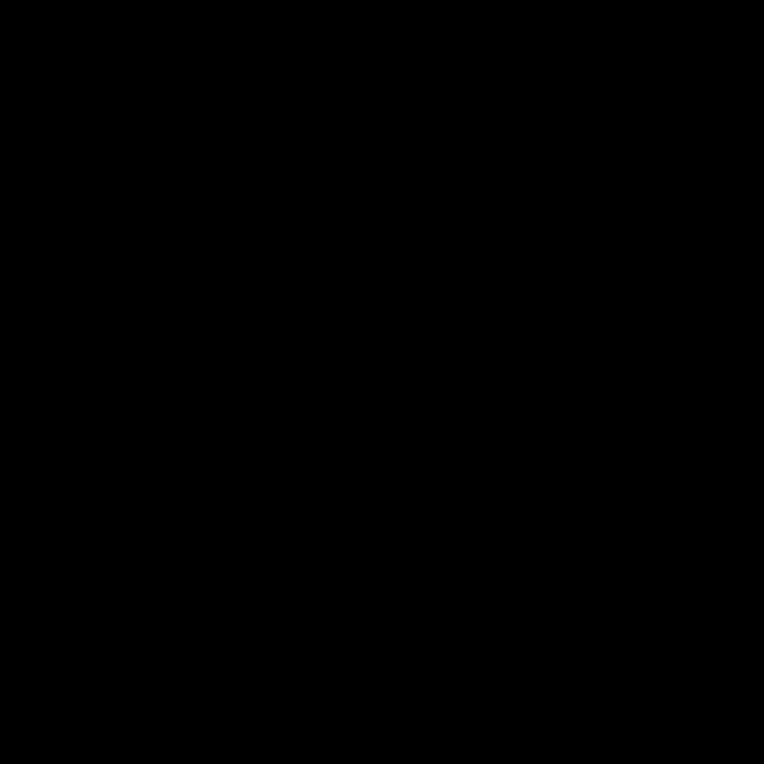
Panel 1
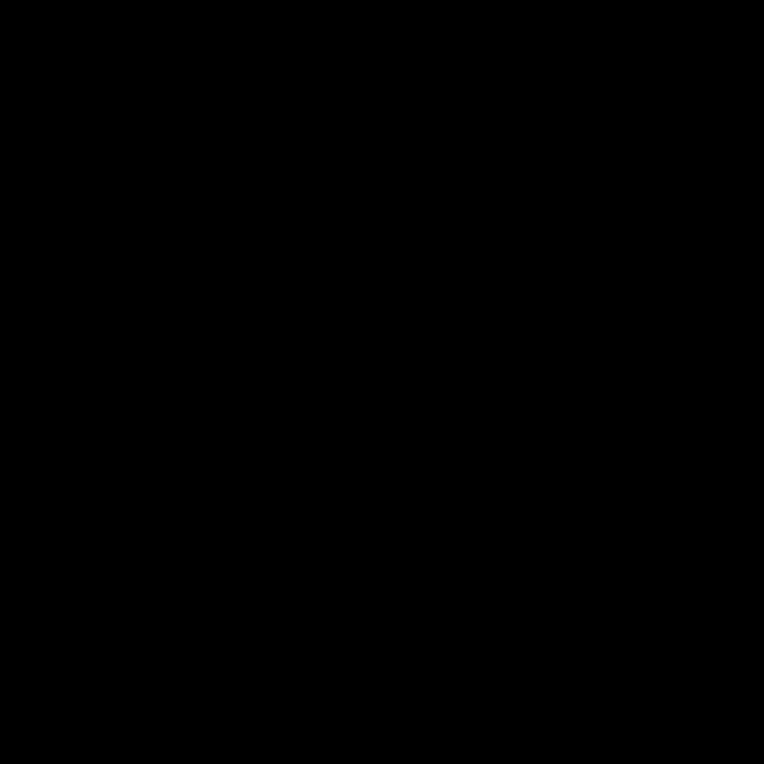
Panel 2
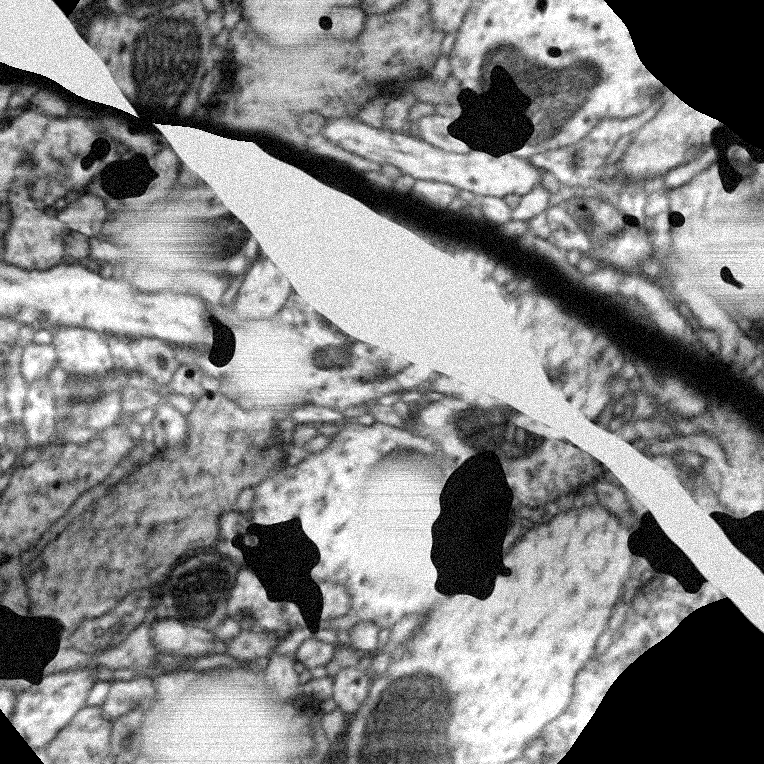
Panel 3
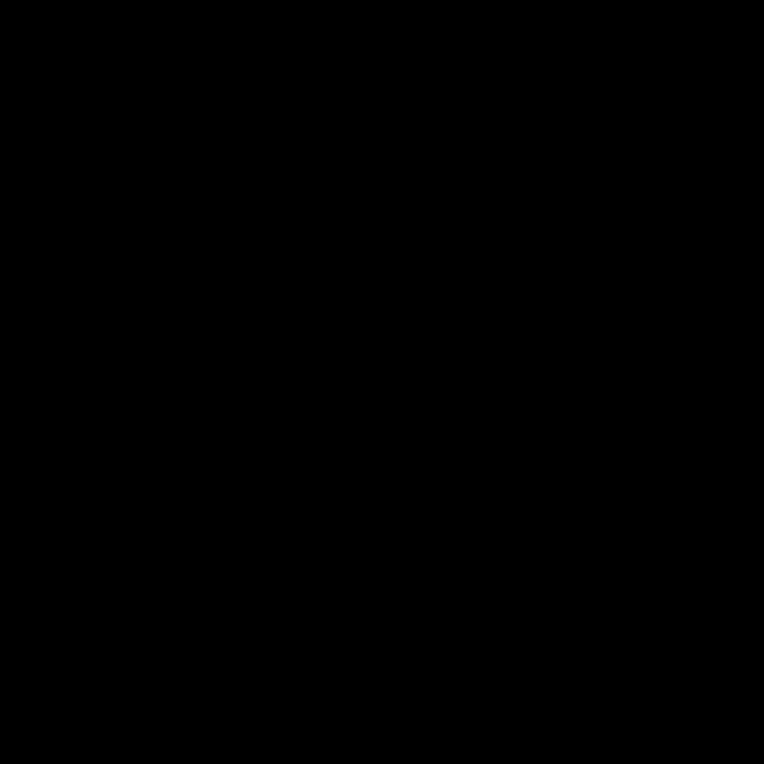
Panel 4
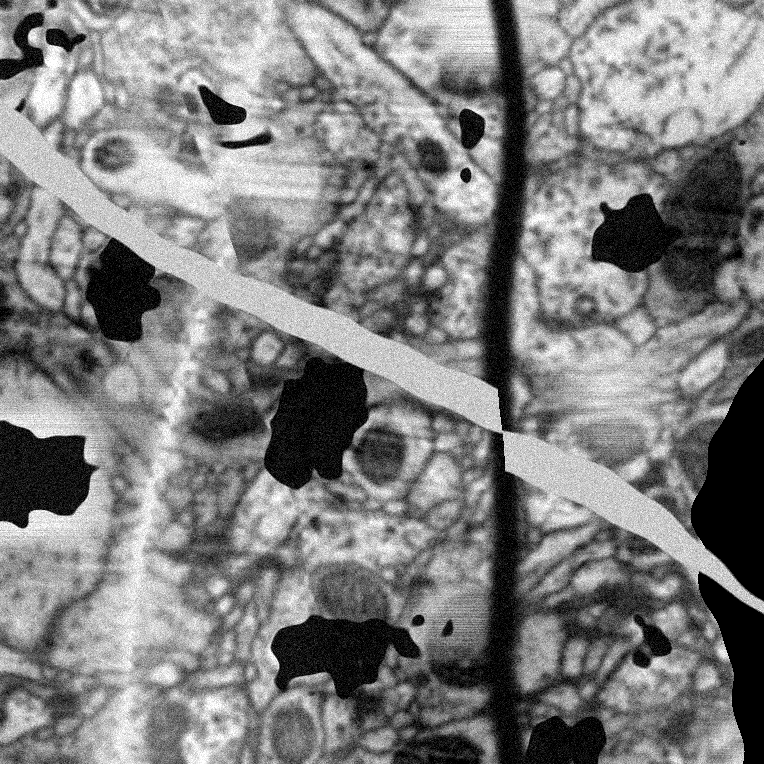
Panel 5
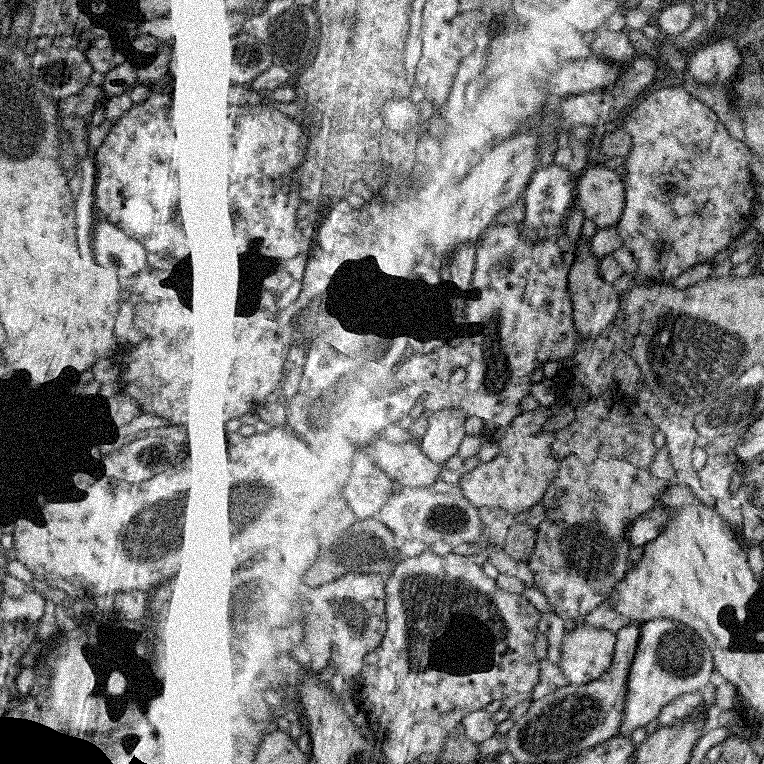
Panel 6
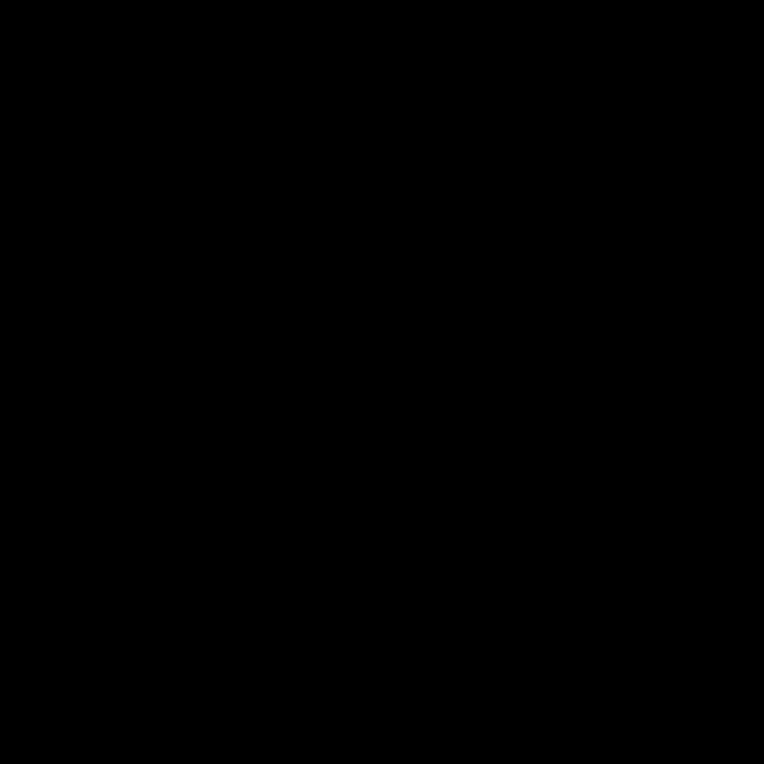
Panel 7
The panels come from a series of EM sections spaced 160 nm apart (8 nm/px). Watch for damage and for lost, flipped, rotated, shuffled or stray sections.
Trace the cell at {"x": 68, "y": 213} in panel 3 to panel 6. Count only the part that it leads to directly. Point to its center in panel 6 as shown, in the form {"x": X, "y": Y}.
{"x": 599, "y": 193}

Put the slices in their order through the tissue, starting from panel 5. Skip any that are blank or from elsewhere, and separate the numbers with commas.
5, 6, 3

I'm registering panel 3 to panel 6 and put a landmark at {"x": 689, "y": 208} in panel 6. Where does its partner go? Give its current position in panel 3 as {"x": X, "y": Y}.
{"x": 50, "y": 155}

